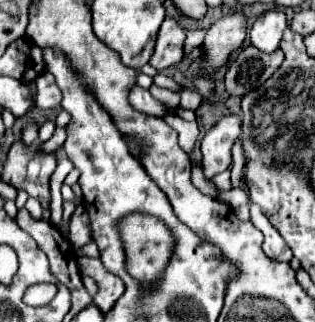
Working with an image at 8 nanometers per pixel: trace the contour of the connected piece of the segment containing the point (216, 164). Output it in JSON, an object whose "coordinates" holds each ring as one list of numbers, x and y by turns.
{"coordinates":[[225,114,203,138,203,174,205,178,213,178,223,172,231,164,231,148,237,136,241,134,241,116]]}

